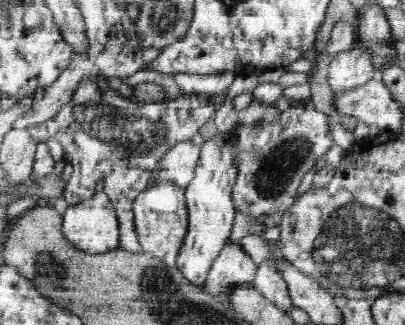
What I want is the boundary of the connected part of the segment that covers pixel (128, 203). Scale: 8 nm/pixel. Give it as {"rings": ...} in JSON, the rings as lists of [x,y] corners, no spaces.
{"rings":[[[90,81],[84,83],[84,87],[76,89],[74,97],[70,103],[66,103],[56,117],[45,122],[49,135],[55,137],[58,143],[64,147],[65,158],[70,161],[73,173],[64,183],[63,198],[70,205],[77,205],[101,191],[112,208],[116,211],[119,222],[120,241],[119,249],[128,252],[143,252],[142,245],[136,230],[135,202],[137,195],[142,191],[148,191],[155,183],[153,179],[153,168],[155,164],[164,157],[174,145],[182,141],[191,141],[192,135],[198,131],[198,127],[204,125],[208,119],[180,119],[180,103],[178,99],[184,97],[174,97],[172,101],[166,100],[162,103],[146,103],[142,107],[134,107],[134,100],[122,97],[117,90],[95,85]]]}

